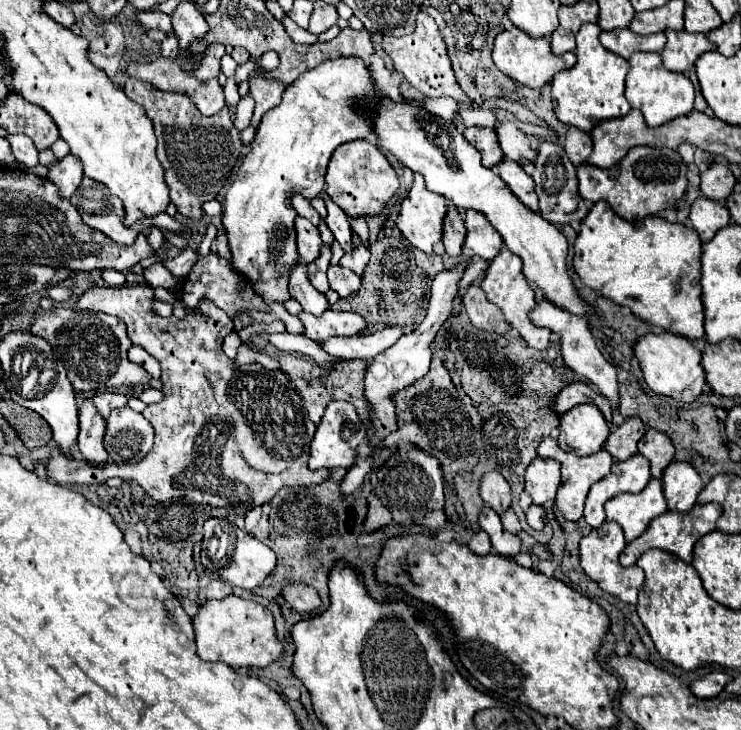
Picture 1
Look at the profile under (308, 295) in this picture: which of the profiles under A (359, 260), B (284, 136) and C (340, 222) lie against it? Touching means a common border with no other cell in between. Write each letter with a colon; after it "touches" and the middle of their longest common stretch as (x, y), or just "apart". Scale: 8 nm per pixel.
A: apart
B: touches (288, 276)
C: apart

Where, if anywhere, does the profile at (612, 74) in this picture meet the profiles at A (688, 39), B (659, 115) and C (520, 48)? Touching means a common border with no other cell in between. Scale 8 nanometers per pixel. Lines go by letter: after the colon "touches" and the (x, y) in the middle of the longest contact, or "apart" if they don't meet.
A: apart
B: touches (624, 84)
C: touches (566, 68)

